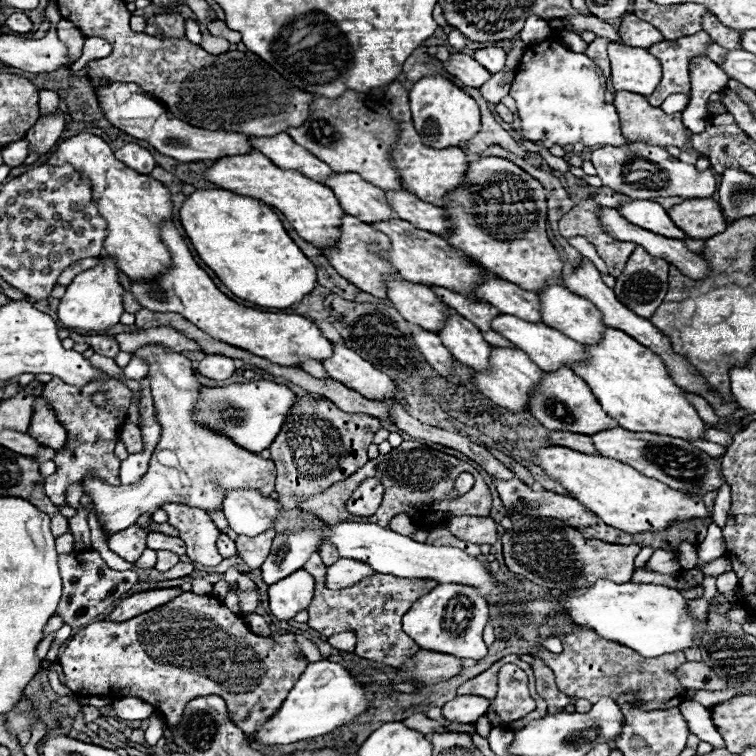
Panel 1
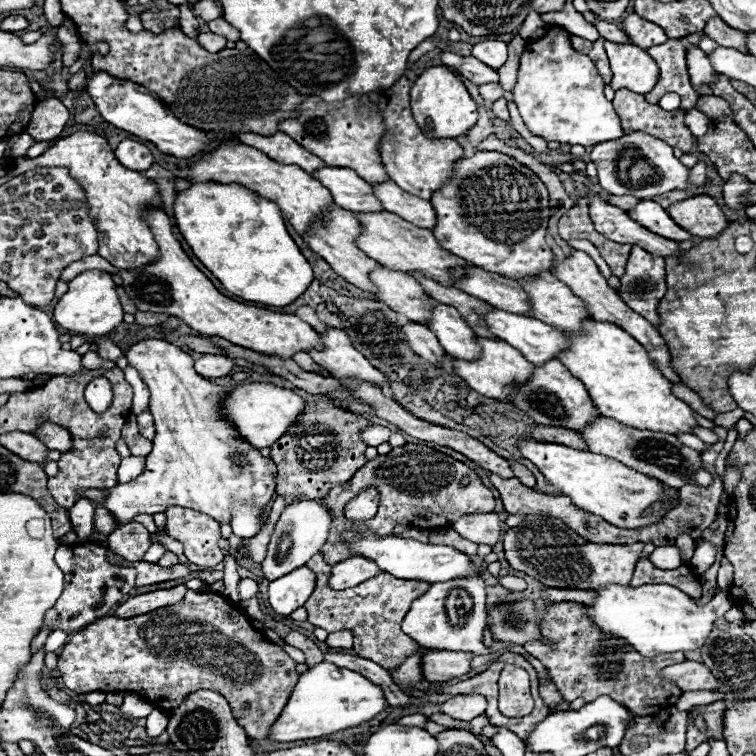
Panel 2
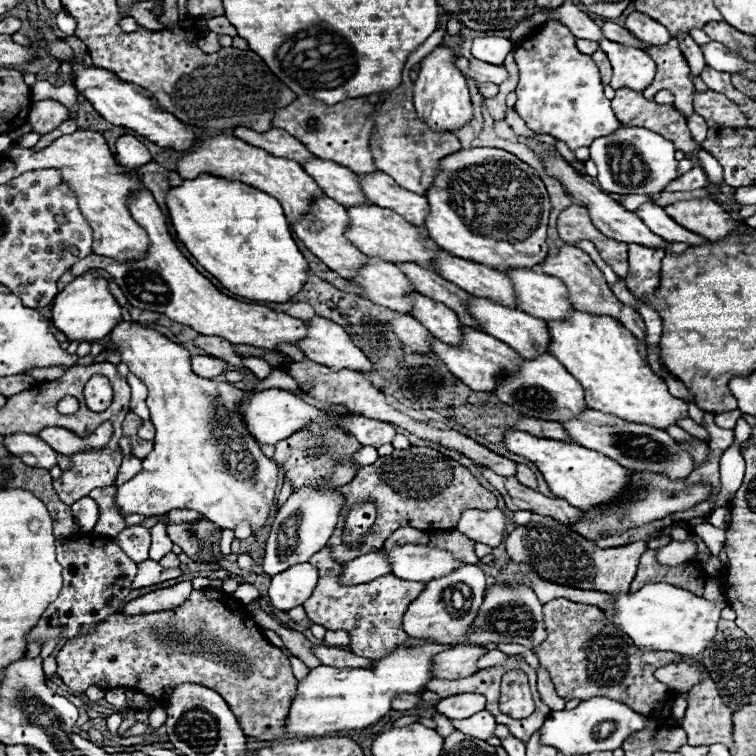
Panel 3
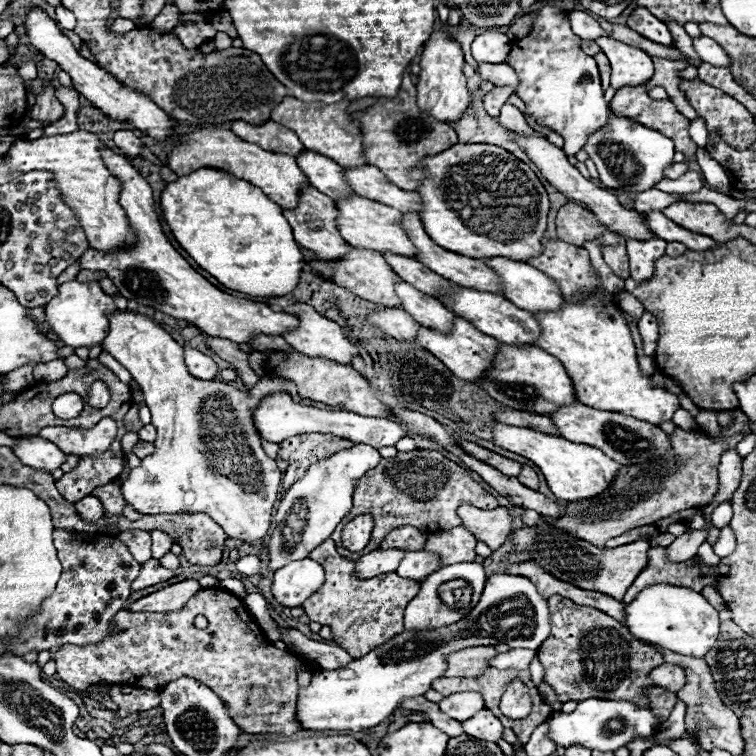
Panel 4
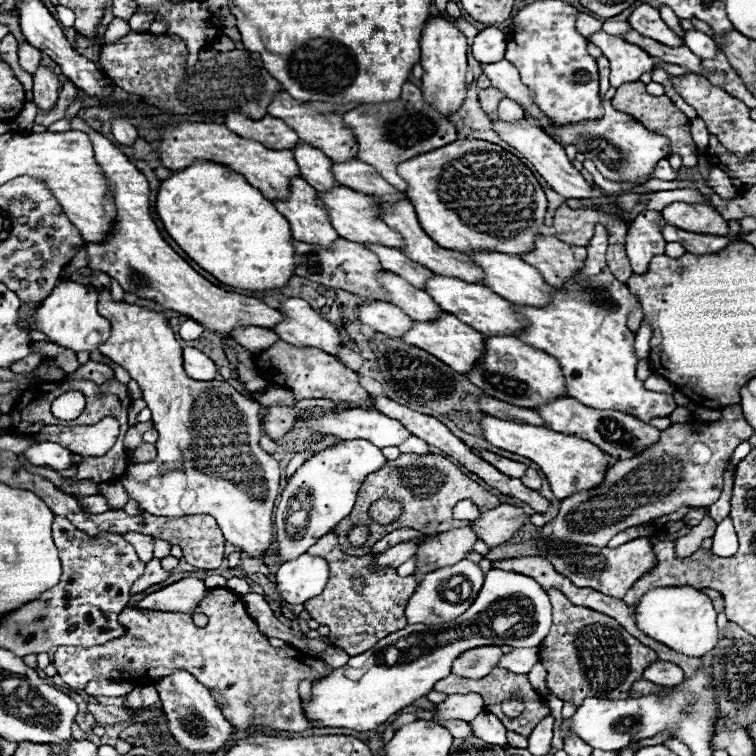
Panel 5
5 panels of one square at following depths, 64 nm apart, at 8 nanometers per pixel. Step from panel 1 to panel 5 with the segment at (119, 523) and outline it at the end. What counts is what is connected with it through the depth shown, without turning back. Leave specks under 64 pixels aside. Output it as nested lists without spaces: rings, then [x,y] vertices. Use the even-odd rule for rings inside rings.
[[[110,290],[98,292],[98,312],[112,322],[112,334],[106,344],[102,344],[100,352],[120,364],[132,376],[132,380],[140,384],[142,398],[148,402],[152,422],[160,432],[156,458],[146,464],[128,466],[124,472],[122,484],[128,490],[128,496],[140,504],[140,510],[146,510],[154,516],[210,514],[216,518],[224,538],[230,544],[246,552],[248,558],[260,558],[274,542],[272,508],[280,482],[278,462],[258,446],[258,438],[262,436],[262,420],[258,414],[260,404],[254,398],[240,394],[228,382],[190,380],[182,368],[182,346],[164,312],[128,302],[116,302],[110,298]]]

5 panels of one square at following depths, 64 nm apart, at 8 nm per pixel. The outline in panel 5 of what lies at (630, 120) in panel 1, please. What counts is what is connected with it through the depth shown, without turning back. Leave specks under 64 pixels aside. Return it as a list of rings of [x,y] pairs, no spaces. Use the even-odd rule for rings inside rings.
[[[640,80],[638,82],[626,82],[626,84],[618,86],[618,90],[612,98],[612,106],[620,112],[634,116],[650,132],[668,138],[670,154],[680,154],[684,168],[694,168],[698,164],[698,148],[696,148],[696,144],[692,142],[692,136],[690,136],[690,120],[666,96],[650,96],[644,88],[644,82],[640,82]]]

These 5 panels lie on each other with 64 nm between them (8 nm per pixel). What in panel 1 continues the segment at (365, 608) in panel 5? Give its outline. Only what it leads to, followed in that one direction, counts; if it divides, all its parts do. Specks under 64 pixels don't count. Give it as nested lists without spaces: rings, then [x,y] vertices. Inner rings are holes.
[[[318,552],[310,556],[310,560],[304,564],[304,568],[314,576],[316,590],[310,606],[306,608],[310,614],[308,626],[318,630],[320,634],[332,636],[338,632],[354,632],[356,634],[356,650],[354,654],[378,662],[390,670],[400,668],[410,656],[414,656],[420,648],[402,632],[402,616],[410,610],[414,600],[418,600],[422,594],[426,594],[430,588],[434,588],[438,582],[424,580],[424,578],[396,578],[396,576],[382,576],[374,574],[366,580],[354,584],[352,588],[344,590],[328,590],[324,584],[326,578],[326,566]]]

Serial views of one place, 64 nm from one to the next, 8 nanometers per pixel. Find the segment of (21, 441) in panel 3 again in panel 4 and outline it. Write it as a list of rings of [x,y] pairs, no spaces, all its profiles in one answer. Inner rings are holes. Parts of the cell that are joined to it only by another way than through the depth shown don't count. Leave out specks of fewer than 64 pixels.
[[[22,436],[12,450],[26,466],[46,472],[54,472],[66,460],[66,454],[54,442],[42,440],[40,436]]]

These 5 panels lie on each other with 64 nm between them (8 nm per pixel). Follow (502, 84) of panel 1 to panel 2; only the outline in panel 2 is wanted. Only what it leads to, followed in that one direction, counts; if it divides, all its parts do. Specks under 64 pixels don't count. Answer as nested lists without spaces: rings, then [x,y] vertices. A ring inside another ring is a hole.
[[[480,84],[480,96],[486,102],[494,102],[500,97],[504,97],[507,101],[513,101],[513,94],[502,90],[500,84]]]

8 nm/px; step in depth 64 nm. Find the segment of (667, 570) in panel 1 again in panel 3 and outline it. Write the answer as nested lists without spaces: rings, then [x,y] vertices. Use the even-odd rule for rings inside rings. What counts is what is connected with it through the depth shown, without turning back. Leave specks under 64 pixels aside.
[[[692,534],[688,540],[680,542],[680,540],[672,540],[668,546],[662,546],[658,548],[656,556],[658,556],[658,562],[660,564],[666,564],[666,566],[676,566],[676,564],[682,564],[682,562],[688,562],[694,558],[696,554],[696,548],[698,548],[698,540],[696,536]]]

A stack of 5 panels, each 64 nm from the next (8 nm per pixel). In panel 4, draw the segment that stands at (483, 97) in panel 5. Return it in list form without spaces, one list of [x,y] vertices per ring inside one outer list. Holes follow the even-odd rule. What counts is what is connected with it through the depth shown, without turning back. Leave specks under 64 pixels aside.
[[[494,88],[492,92],[484,94],[484,108],[486,108],[486,112],[488,112],[492,118],[498,118],[500,108],[502,108],[502,104],[508,100],[510,94],[512,94],[510,88]]]

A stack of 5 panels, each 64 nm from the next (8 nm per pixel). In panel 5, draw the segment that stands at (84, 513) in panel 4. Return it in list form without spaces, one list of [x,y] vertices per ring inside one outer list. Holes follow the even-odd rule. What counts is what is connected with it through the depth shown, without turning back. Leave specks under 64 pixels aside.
[[[94,494],[94,496],[80,498],[80,504],[86,508],[86,512],[94,512],[94,514],[110,510],[110,508],[108,508],[108,502],[106,502],[106,498],[104,498],[102,494]]]

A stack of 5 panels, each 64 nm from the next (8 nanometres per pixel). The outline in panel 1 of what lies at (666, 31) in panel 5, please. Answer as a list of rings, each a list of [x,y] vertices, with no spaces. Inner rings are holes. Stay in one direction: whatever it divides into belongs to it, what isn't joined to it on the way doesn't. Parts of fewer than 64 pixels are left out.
[[[626,14],[622,18],[620,36],[622,36],[622,40],[620,40],[622,44],[634,46],[634,48],[650,48],[664,40],[664,36],[658,32],[658,28],[654,28],[652,24],[646,24],[644,20],[636,18],[634,14]]]

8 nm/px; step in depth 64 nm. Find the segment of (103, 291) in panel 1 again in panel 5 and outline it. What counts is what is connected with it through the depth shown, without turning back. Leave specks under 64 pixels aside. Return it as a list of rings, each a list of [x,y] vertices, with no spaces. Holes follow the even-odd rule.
[[[60,282],[52,294],[36,308],[30,318],[24,318],[30,330],[42,332],[50,342],[64,346],[72,352],[94,352],[110,338],[110,322],[96,310],[98,292],[88,290],[76,282]]]

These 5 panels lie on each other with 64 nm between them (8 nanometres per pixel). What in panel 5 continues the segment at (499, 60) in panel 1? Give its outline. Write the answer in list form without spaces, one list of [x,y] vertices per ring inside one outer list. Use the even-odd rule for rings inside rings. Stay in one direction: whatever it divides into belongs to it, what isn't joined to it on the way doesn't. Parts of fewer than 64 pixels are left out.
[[[486,26],[484,30],[478,32],[472,44],[472,54],[478,62],[488,64],[488,62],[498,62],[504,58],[506,52],[506,34],[498,30],[496,26]]]

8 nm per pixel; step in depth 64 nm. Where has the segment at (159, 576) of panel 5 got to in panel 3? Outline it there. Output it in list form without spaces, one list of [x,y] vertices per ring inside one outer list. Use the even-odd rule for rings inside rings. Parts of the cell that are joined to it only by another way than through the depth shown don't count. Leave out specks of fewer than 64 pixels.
[[[146,560],[138,563],[138,574],[136,574],[136,584],[132,588],[144,588],[152,584],[160,584],[172,578],[178,578],[182,574],[180,568],[162,568],[156,560]]]

